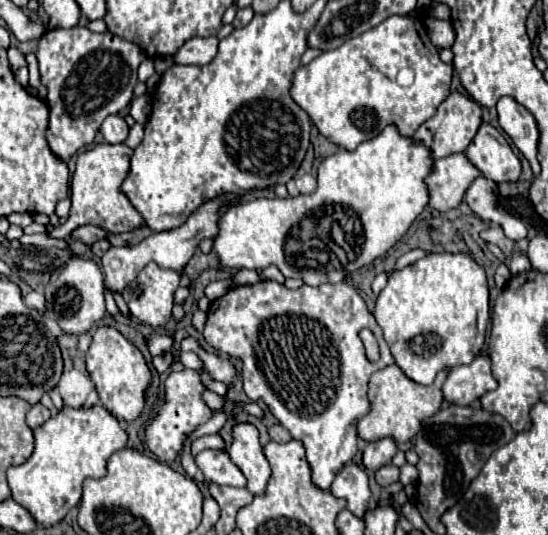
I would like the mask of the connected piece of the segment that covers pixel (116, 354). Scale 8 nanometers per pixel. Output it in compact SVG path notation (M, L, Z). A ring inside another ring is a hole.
M100 326L94 330L94 340L86 352L86 370L96 386L100 404L110 410L118 420L136 420L144 410L144 392L152 380L152 374L142 354L112 326Z

